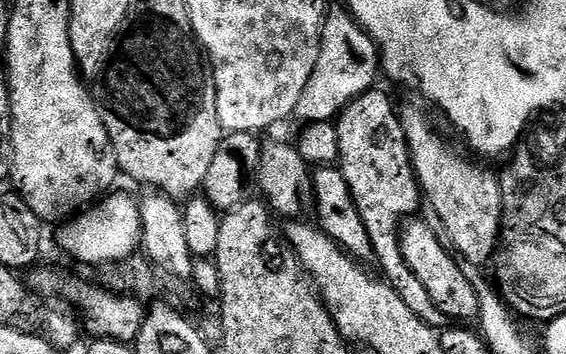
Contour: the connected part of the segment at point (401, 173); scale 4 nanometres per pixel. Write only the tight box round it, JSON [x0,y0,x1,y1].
[342,90,446,329]

